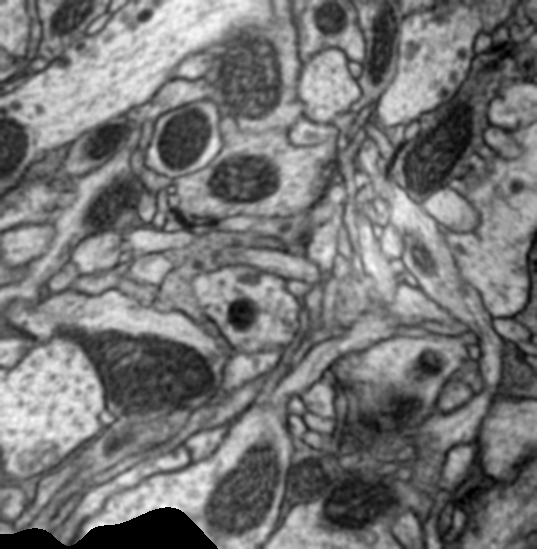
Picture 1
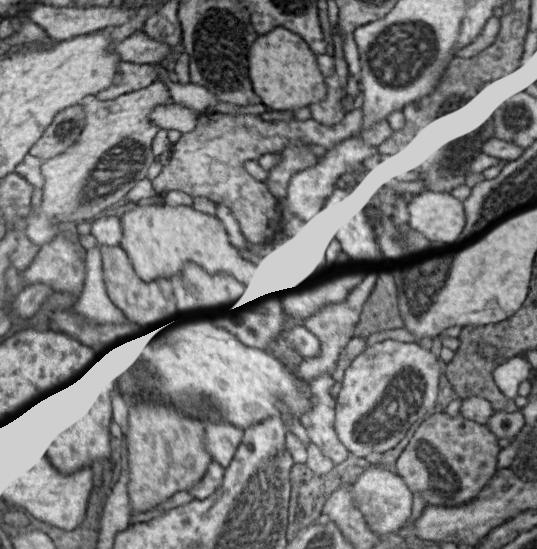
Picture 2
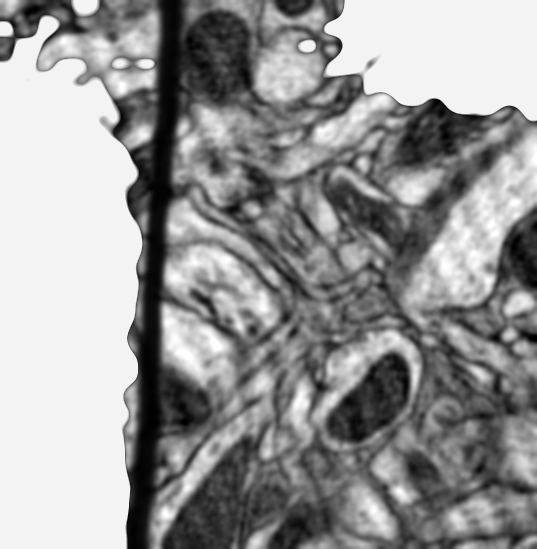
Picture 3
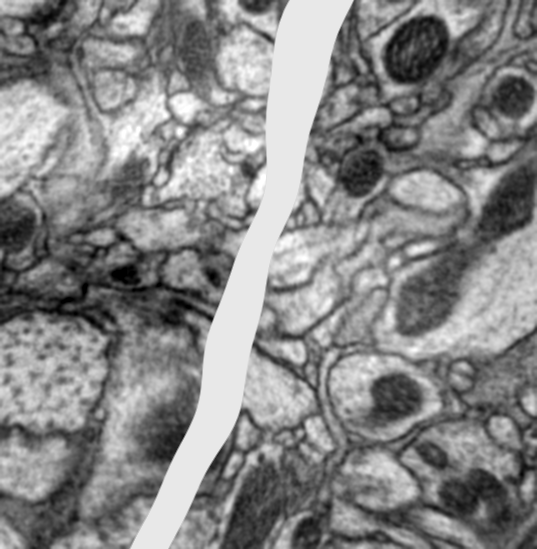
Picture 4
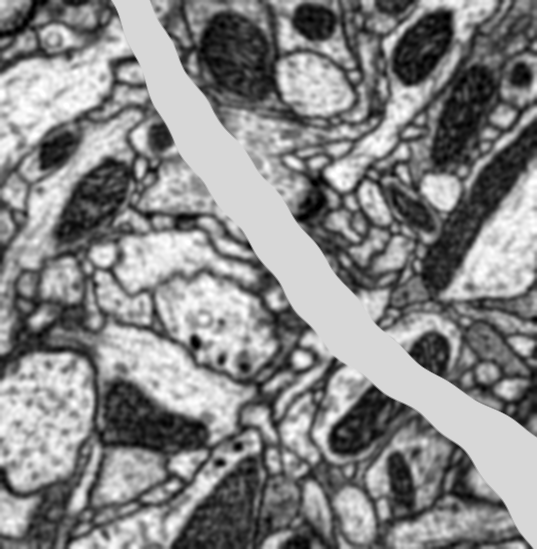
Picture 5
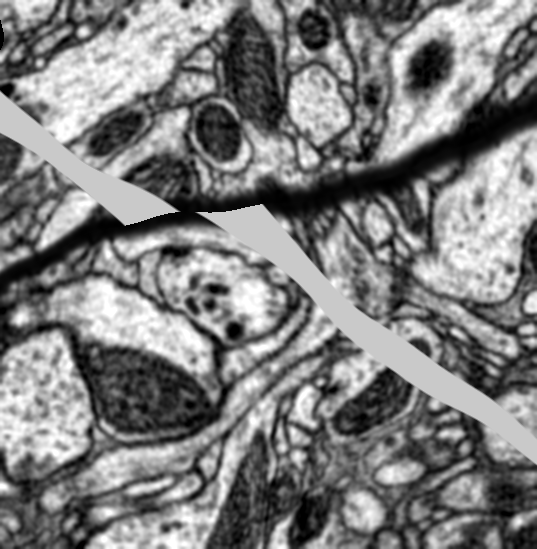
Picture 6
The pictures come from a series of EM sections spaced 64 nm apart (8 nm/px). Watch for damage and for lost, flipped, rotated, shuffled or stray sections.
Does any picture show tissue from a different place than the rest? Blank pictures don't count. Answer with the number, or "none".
none

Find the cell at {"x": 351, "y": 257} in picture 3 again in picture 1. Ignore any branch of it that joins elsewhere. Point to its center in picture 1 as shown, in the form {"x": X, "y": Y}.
{"x": 394, "y": 241}

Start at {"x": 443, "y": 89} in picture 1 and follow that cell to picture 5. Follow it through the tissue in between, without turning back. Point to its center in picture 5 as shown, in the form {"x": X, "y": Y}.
{"x": 425, "y": 50}

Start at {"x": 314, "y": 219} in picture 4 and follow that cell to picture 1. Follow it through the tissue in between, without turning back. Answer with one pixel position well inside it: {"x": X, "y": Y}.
{"x": 344, "y": 246}

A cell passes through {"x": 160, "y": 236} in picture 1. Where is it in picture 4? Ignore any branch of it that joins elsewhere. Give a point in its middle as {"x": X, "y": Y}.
{"x": 101, "y": 238}

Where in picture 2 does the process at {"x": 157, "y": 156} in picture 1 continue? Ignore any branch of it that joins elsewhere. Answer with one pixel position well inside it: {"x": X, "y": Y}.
{"x": 175, "y": 118}

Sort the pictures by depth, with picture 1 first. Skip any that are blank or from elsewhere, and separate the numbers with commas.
1, 6, 3, 5, 2, 4

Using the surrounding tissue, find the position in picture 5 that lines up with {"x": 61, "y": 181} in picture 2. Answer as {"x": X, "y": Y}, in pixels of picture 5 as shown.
{"x": 45, "y": 208}

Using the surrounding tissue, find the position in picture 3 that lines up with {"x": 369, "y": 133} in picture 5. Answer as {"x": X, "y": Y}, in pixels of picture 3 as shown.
{"x": 331, "y": 119}

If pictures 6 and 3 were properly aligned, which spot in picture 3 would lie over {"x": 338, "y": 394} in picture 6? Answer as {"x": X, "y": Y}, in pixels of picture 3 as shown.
{"x": 335, "y": 392}

